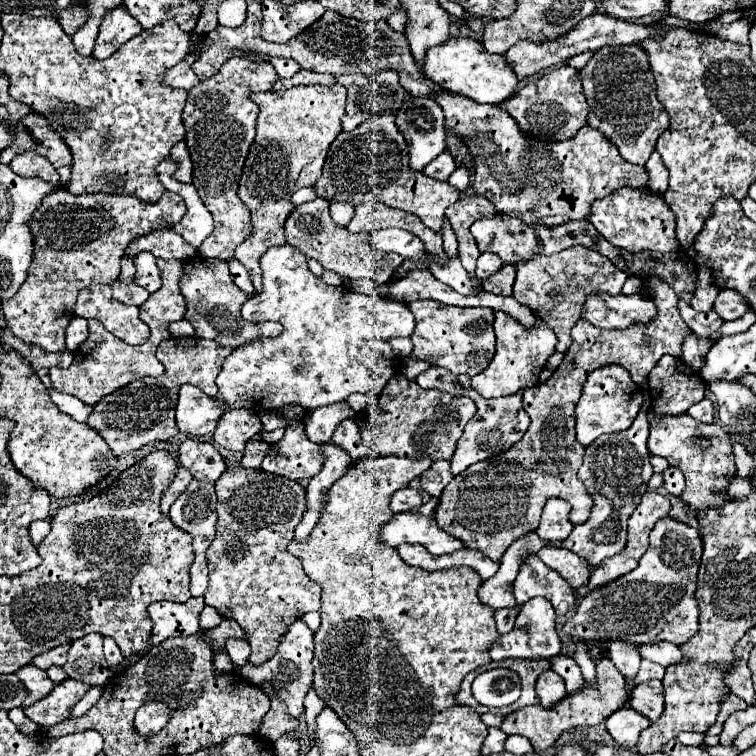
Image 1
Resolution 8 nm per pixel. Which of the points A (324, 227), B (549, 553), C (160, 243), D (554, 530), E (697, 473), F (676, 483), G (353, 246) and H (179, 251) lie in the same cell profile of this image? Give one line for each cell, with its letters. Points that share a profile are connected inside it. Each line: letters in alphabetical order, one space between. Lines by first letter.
A G
B
C H
D
E
F

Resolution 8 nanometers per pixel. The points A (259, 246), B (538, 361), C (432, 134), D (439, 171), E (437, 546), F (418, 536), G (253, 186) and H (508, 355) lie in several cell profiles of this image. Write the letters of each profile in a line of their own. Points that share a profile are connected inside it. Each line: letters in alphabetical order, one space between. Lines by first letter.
A G
B H
C
D
E F

